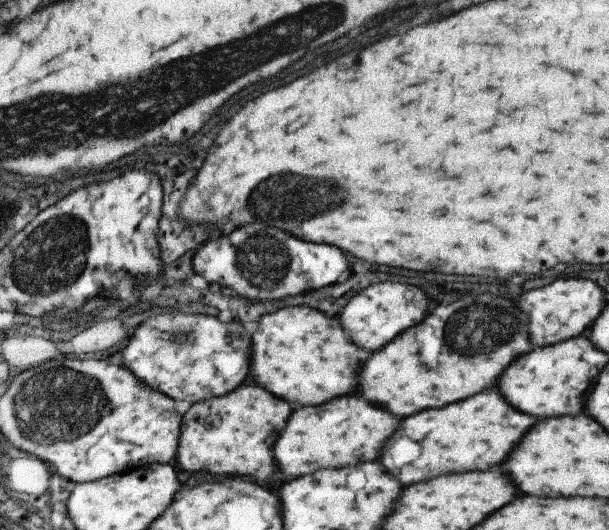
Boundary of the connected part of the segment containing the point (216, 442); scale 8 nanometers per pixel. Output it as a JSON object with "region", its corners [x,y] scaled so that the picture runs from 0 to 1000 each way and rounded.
{"region":[[[399,725],[386,740],[320,760],[299,789],[291,872],[307,891],[346,891],[356,898],[407,898],[438,906],[458,879],[448,864],[448,842],[471,804],[478,762],[445,747],[429,728]]]}

